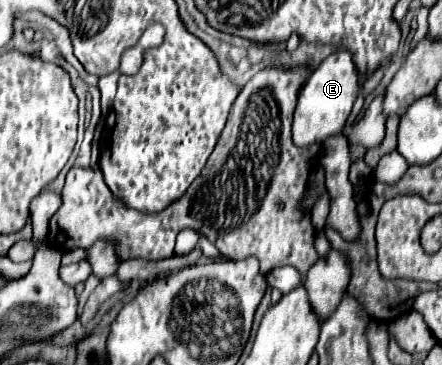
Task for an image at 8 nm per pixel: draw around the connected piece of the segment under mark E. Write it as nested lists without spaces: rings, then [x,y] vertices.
[[[337,50],[327,56],[309,76],[299,92],[299,102],[293,118],[293,142],[295,146],[321,144],[327,136],[341,134],[345,120],[355,104],[359,92],[359,72],[349,50]]]

